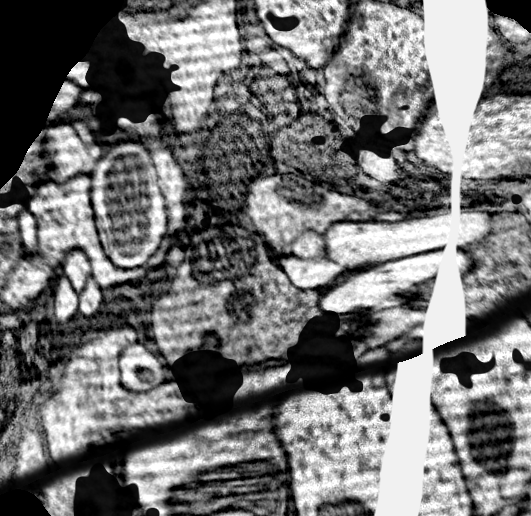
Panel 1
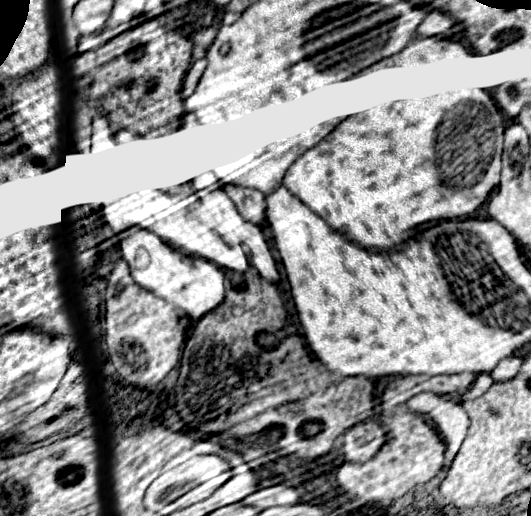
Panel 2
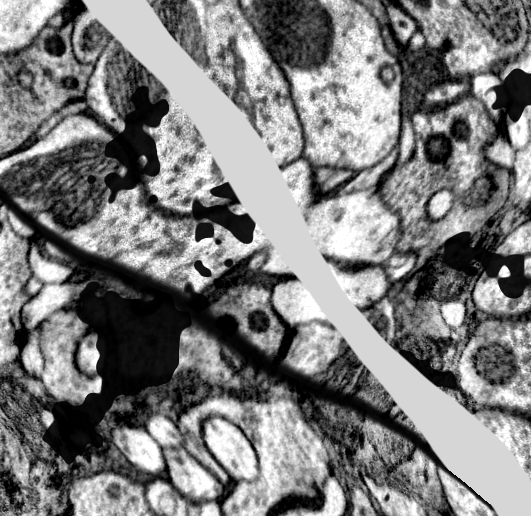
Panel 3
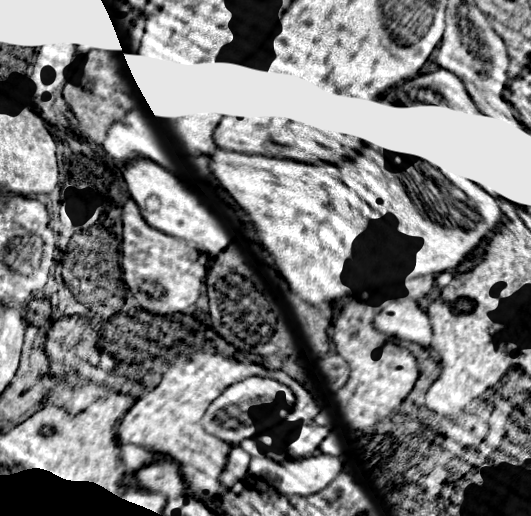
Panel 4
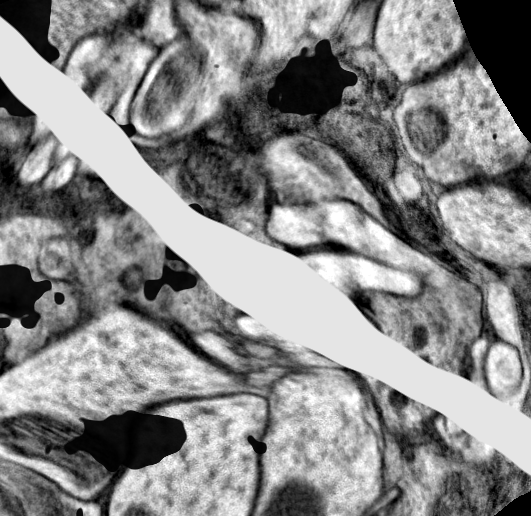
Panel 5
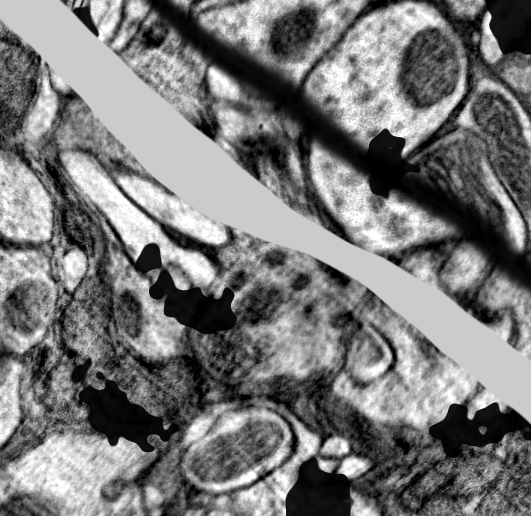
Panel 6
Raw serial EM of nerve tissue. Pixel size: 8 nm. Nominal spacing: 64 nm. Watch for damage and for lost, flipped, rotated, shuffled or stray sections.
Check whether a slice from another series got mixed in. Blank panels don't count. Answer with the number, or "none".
none

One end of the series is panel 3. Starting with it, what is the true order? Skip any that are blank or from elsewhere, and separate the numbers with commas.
3, 2, 4, 5, 1, 6

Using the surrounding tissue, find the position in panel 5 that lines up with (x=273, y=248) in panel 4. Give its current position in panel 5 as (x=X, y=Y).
(x=157, y=326)

